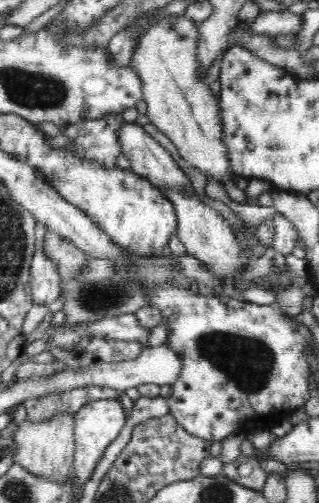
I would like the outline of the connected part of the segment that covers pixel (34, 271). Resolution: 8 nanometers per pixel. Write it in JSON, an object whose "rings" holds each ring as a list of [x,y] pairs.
{"rings":[[[37,248],[30,266],[31,299],[35,305],[48,305],[60,297],[60,275],[58,267]]]}

